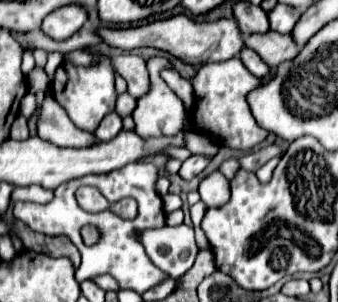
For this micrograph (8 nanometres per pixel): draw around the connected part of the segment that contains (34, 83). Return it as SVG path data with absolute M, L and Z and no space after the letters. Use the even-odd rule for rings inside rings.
M34 67L28 75L28 89L30 93L38 93L38 91L48 91L48 75L42 67Z

